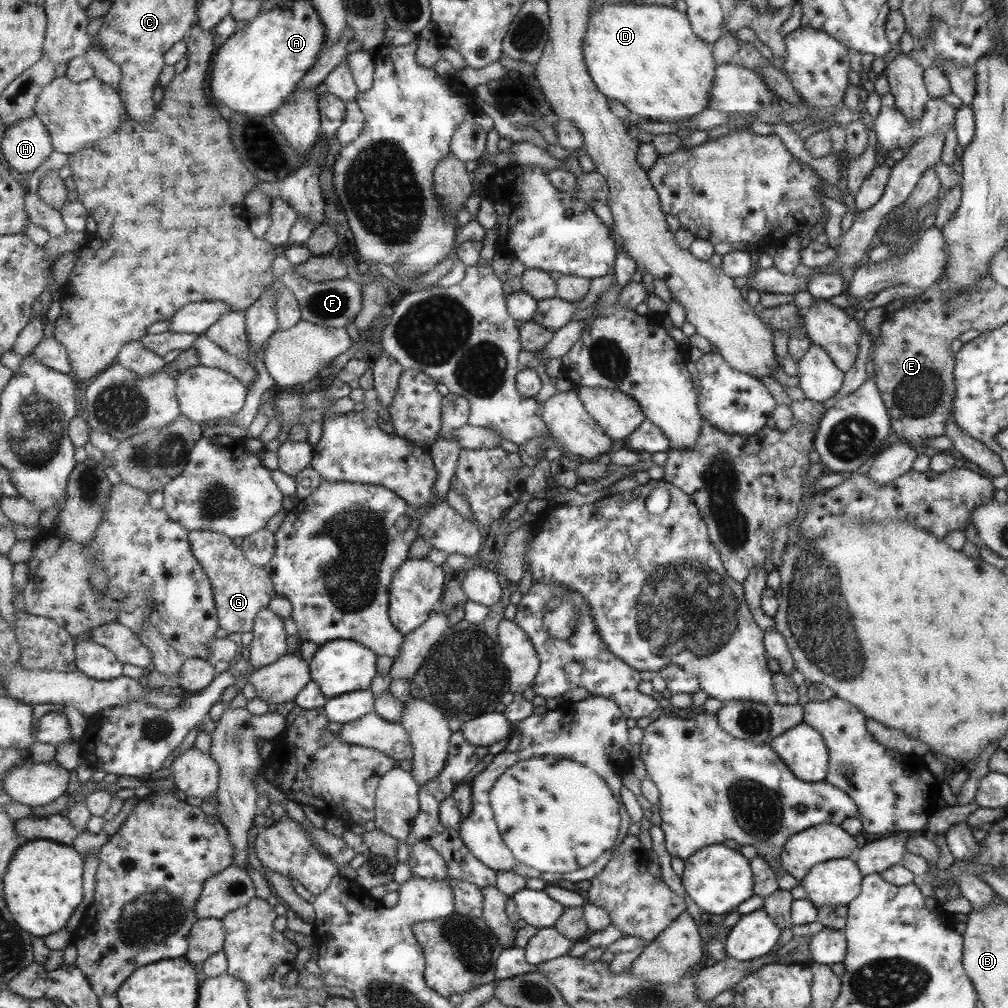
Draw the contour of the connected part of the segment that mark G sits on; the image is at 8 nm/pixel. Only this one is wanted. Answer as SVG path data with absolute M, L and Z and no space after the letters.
M191 531L189 538L198 561L211 579L220 627L228 633L253 632L255 619L278 595L267 569L247 560L246 553L233 540L219 532Z

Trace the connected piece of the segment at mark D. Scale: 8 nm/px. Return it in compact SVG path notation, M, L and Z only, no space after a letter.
M603 3L590 12L586 34L586 63L598 89L615 100L623 101L643 121L681 122L709 108L715 76L715 62L706 42L689 28L683 12L663 5Z

